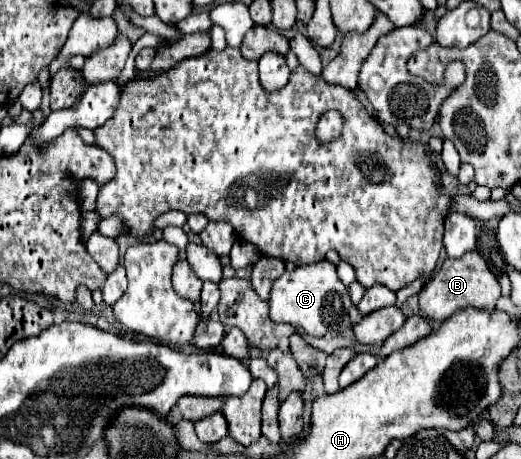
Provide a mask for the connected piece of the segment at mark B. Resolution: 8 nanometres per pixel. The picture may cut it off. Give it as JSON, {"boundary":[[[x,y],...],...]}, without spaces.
{"boundary":[[[471,251],[459,259],[445,259],[443,261],[441,269],[421,289],[419,309],[425,319],[441,323],[465,307],[493,311],[499,297],[501,297],[501,287],[497,283],[497,277],[491,273],[485,259],[477,251]]]}

